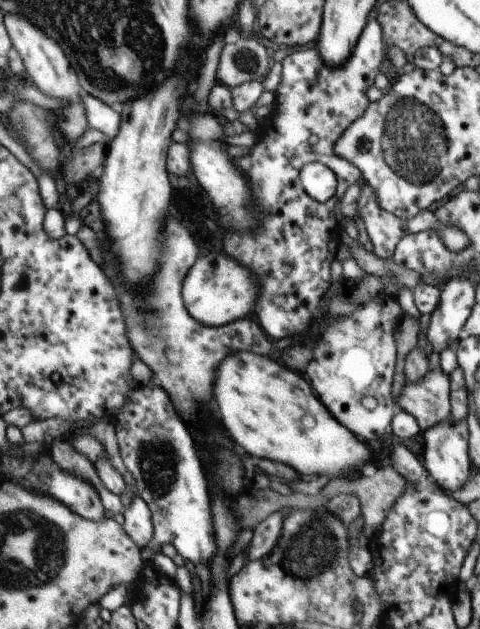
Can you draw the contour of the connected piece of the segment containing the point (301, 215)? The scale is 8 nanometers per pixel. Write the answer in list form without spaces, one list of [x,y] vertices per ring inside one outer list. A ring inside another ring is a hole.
[[[369,18],[361,42],[339,68],[327,66],[315,46],[285,56],[281,60],[281,80],[273,92],[275,102],[255,132],[257,142],[243,156],[233,158],[241,172],[249,172],[249,180],[253,180],[253,200],[257,200],[257,208],[261,206],[261,224],[257,232],[225,234],[225,254],[253,268],[257,280],[261,280],[261,300],[257,300],[257,312],[253,314],[275,340],[295,338],[307,330],[311,314],[319,310],[317,302],[331,282],[329,264],[341,246],[339,236],[343,234],[333,208],[343,198],[341,194],[363,176],[355,164],[337,156],[333,148],[343,132],[369,108],[365,90],[379,72],[383,44],[381,24],[377,18]],[[305,164],[323,164],[335,174],[337,192],[333,198],[321,204],[303,190],[299,172]]]

